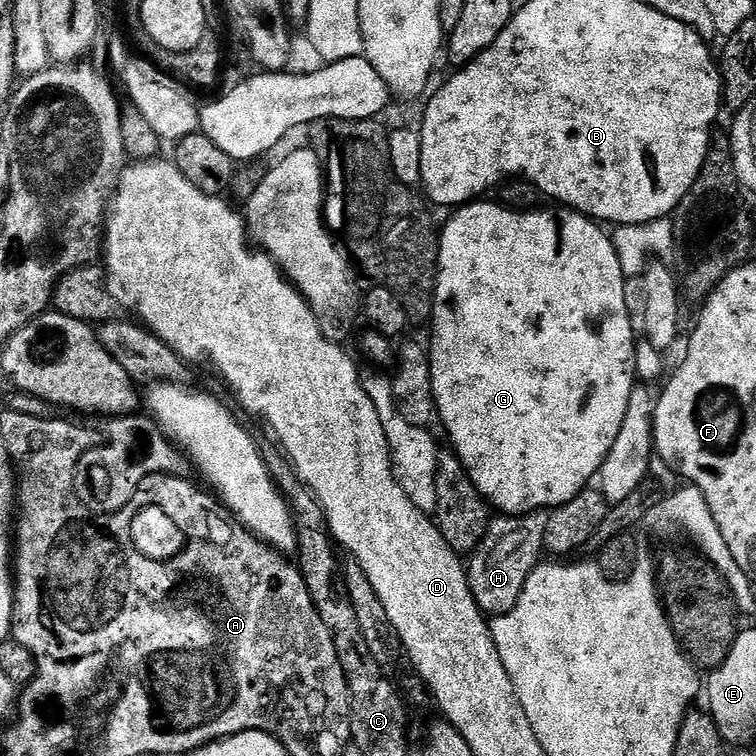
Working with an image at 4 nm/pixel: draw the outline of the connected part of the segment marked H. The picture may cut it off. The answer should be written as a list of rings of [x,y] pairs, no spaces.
[[[542,512],[527,514],[500,514],[489,521],[490,532],[487,532],[475,549],[475,554],[469,559],[467,574],[468,581],[481,609],[486,614],[507,615],[516,607],[524,589],[526,578],[540,563],[541,552],[545,549],[545,530],[547,515]]]

